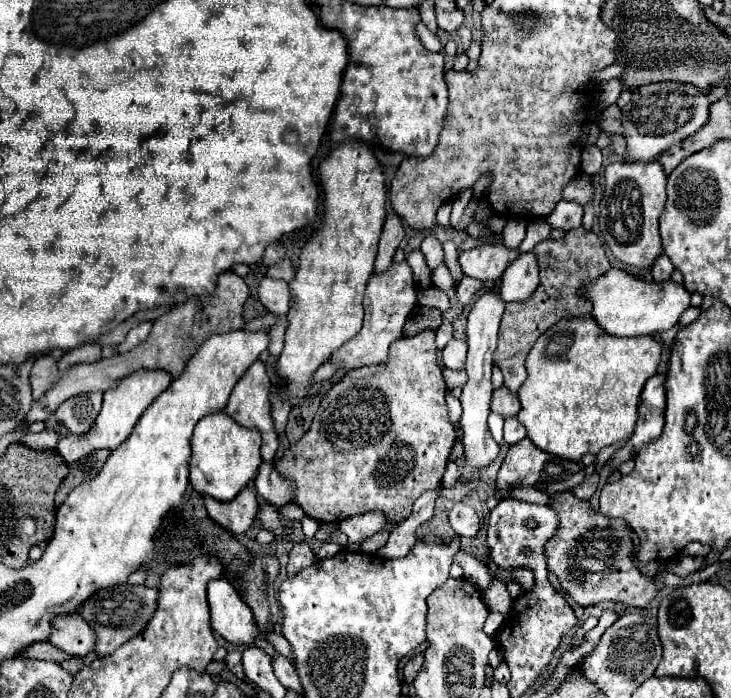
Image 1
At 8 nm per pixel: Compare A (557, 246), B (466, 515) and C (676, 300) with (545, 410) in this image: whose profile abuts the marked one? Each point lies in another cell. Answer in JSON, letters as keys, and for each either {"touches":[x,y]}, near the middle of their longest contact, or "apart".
{"A":{"touches":[538,338]},"B":"apart","C":{"touches":[617,335]}}

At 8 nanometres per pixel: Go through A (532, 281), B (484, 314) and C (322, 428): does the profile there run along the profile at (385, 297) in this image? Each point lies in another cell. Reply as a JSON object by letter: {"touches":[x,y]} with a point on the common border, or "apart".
{"A":"apart","B":"apart","C":{"touches":[377,363]}}

